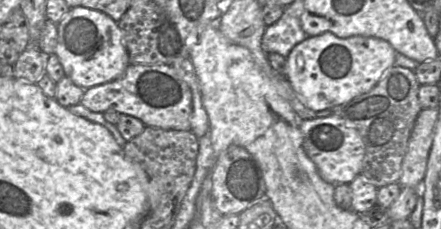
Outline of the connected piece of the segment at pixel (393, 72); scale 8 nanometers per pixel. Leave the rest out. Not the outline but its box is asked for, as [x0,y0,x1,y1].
[342,65,422,188]

